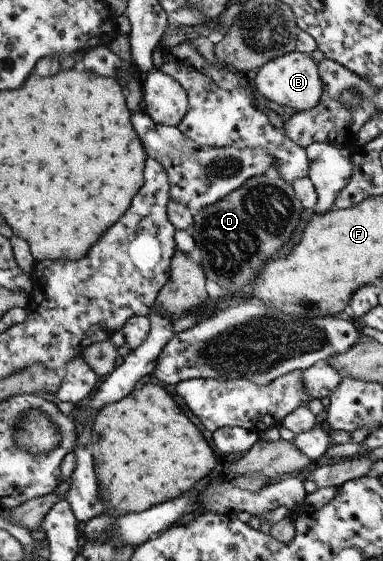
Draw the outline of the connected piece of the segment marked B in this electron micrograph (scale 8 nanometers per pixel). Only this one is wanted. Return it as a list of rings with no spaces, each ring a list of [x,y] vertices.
[[[296,50],[266,62],[252,84],[265,102],[276,102],[276,105],[288,106],[296,111],[314,108],[321,102],[325,88],[321,80],[320,68],[315,64],[312,56]]]

